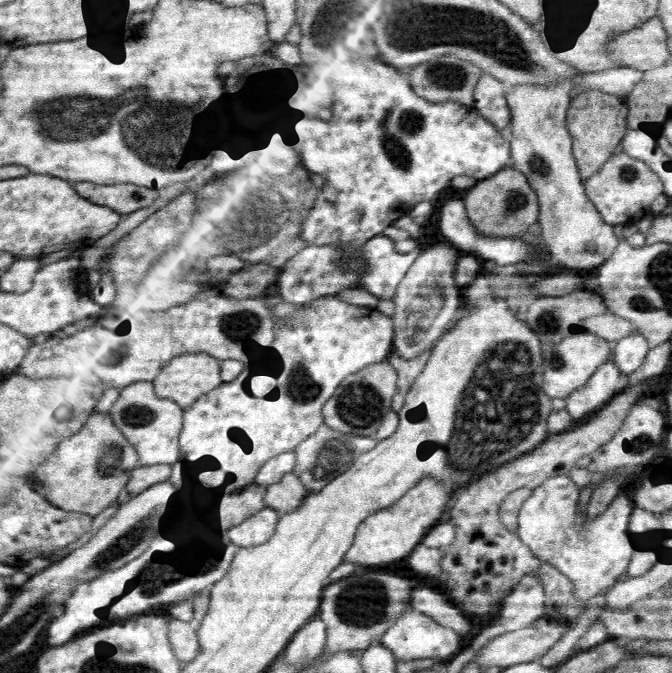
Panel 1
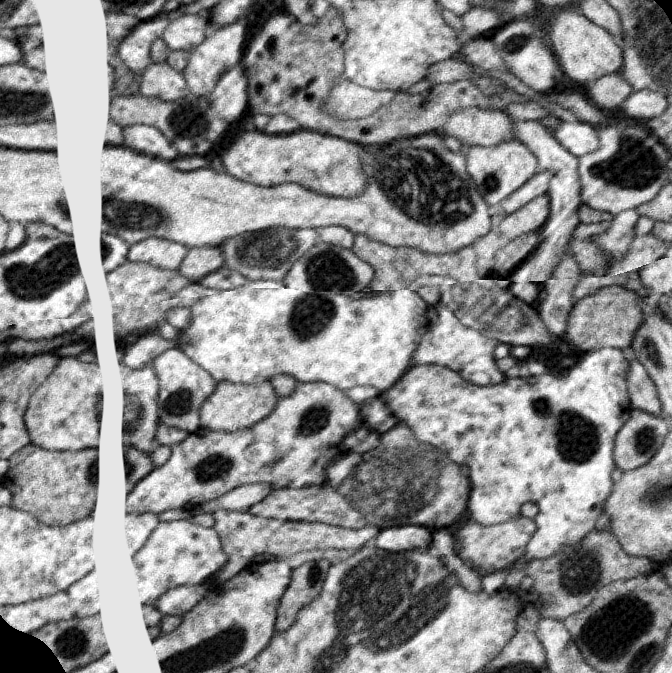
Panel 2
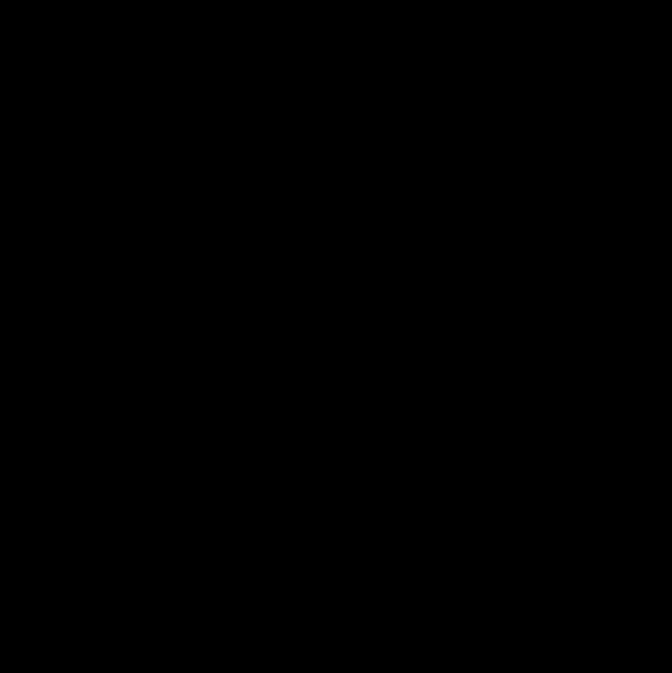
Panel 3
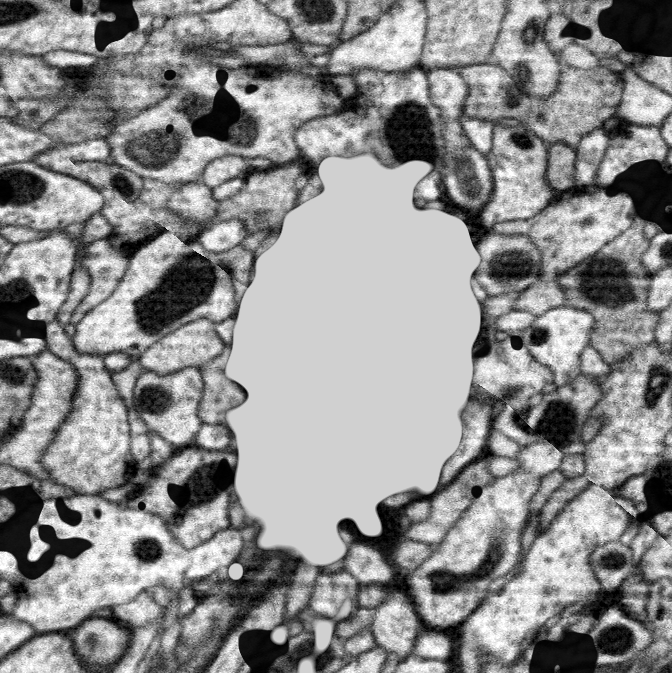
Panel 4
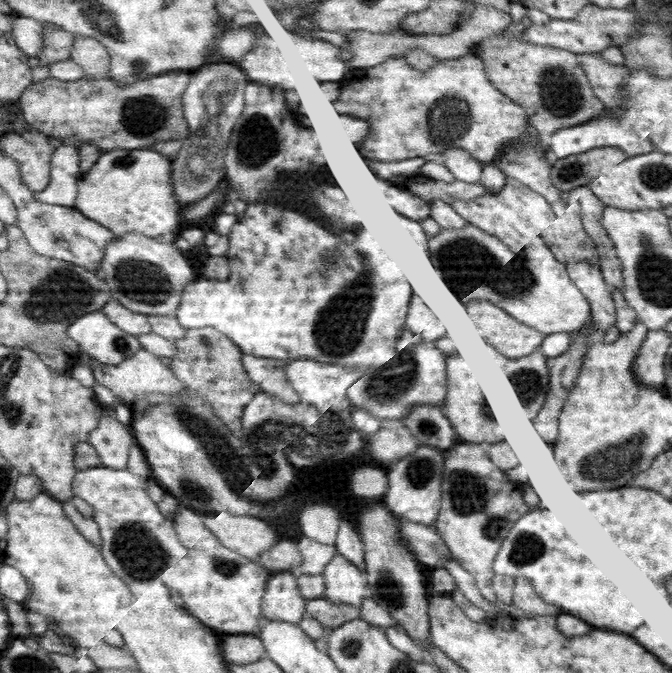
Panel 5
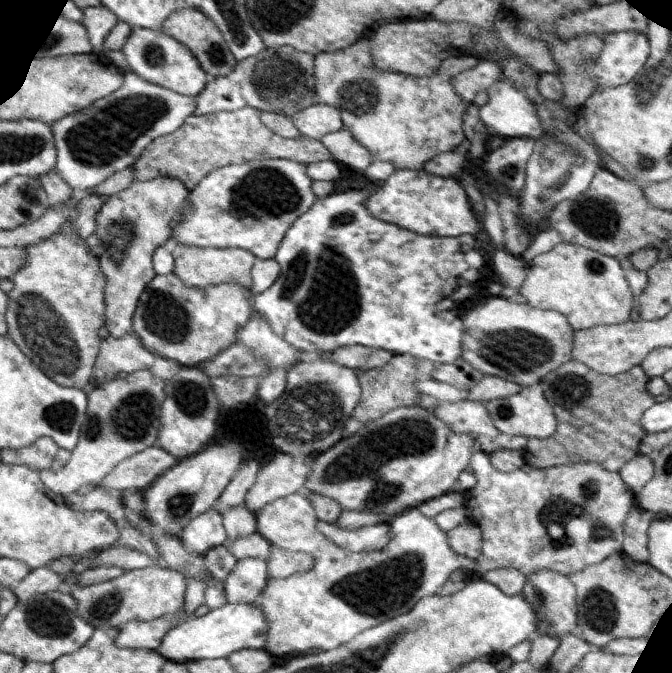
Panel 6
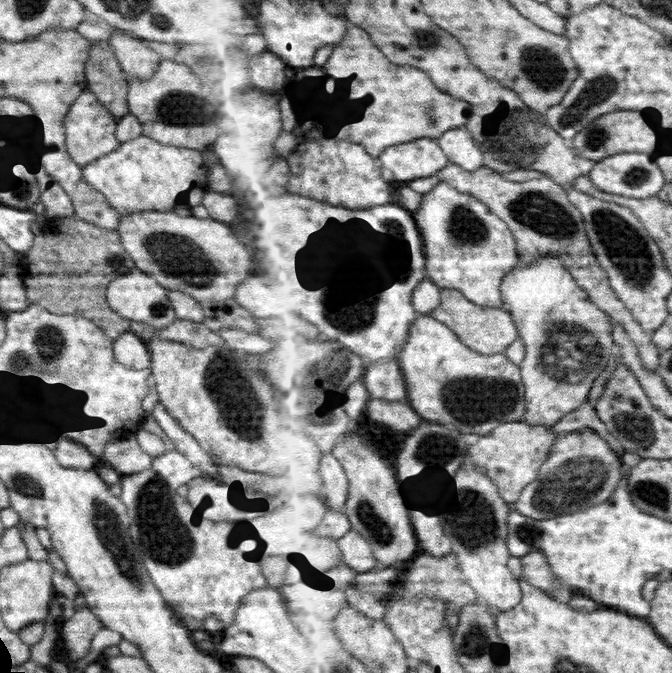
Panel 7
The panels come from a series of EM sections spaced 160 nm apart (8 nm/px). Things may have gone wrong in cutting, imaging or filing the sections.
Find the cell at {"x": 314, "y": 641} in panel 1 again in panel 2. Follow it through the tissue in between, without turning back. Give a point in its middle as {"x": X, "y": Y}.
{"x": 150, "y": 140}

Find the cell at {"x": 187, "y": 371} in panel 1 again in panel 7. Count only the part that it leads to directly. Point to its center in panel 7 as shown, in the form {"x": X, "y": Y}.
{"x": 487, "y": 330}

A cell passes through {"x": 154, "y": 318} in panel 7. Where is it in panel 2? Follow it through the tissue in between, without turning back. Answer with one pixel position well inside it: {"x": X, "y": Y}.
{"x": 496, "y": 173}

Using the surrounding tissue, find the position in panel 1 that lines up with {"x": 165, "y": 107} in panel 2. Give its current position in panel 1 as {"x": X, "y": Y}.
{"x": 352, "y": 630}

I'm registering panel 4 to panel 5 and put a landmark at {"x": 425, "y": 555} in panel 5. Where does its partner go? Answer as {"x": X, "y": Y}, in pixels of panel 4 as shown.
{"x": 239, "y": 554}

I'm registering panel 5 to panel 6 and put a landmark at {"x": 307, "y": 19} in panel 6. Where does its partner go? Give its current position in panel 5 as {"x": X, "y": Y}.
{"x": 522, "y": 83}

